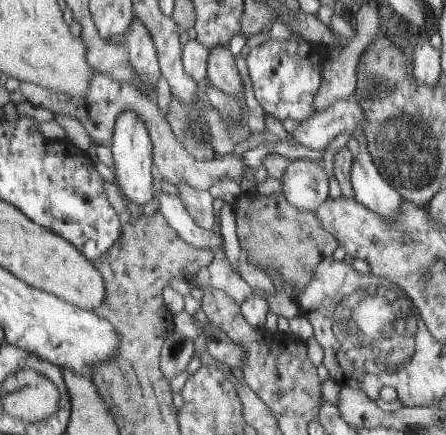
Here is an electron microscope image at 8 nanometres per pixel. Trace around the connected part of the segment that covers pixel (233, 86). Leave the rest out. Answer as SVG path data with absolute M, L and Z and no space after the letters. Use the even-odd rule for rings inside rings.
M217 44L211 46L209 56L208 78L217 88L233 97L239 97L244 93L243 79L237 69L235 57L227 45Z

